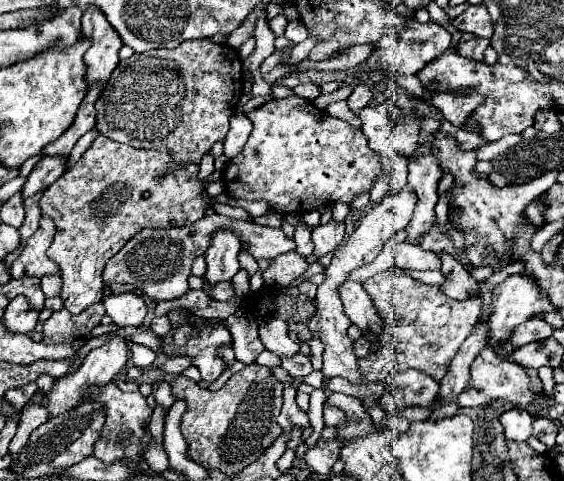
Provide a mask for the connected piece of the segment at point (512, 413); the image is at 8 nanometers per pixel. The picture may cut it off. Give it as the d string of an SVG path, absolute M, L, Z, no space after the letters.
M512 408L502 412L500 424L504 426L504 436L508 440L524 442L532 436L532 416L522 408Z

